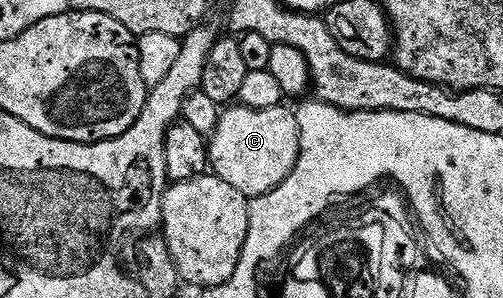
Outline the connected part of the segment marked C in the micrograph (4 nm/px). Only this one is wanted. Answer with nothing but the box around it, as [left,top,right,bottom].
[208,105,300,200]

